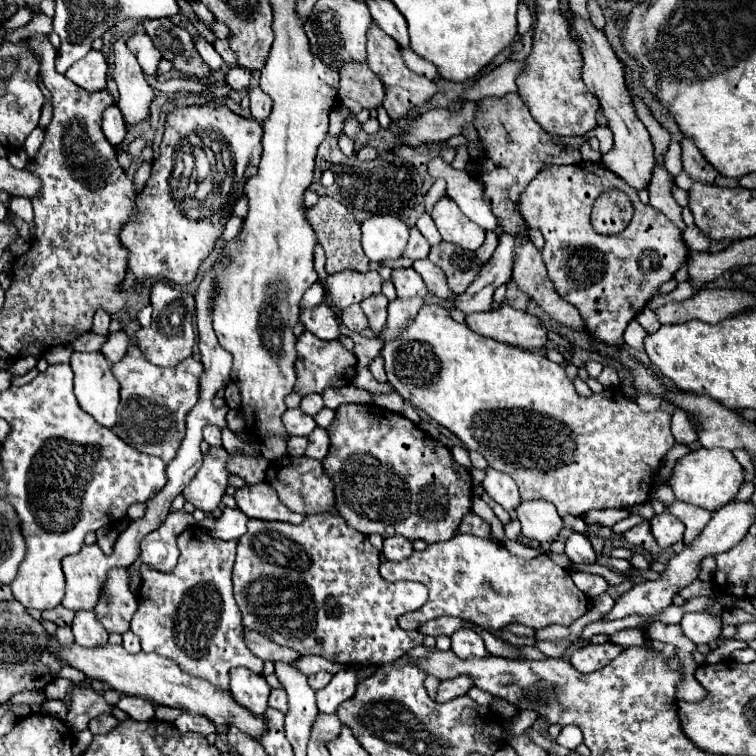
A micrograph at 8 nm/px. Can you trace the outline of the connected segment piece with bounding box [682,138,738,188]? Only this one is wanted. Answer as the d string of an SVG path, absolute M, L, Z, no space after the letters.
M690 138L682 140L682 164L684 164L684 172L694 180L694 182L706 182L712 186L720 186L720 188L736 188L738 180L734 178L726 178L720 172L716 172L700 154L700 150L690 144Z

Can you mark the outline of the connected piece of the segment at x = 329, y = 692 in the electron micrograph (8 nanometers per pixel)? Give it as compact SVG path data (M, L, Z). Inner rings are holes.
M340 670L332 676L330 684L316 692L316 706L322 714L334 714L336 708L356 692L358 672Z

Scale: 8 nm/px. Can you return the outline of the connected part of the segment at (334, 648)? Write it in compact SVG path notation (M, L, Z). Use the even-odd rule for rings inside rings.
M336 512L306 516L300 524L250 518L246 534L238 540L232 574L234 600L242 612L244 628L256 630L272 642L300 654L318 654L340 664L390 664L398 660L420 646L424 636L402 630L396 618L418 610L428 600L428 590L416 582L386 582L378 572L378 556L380 552L370 544L368 536L350 528Z

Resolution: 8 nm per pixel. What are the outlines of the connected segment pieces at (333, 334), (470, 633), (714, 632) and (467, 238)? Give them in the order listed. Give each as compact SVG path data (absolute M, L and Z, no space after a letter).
M318 304L314 310L302 310L300 322L308 332L316 334L322 340L334 340L340 336L334 312L324 304Z
M458 628L450 640L452 652L460 658L484 658L488 654L484 640L472 628Z
M706 610L702 612L692 612L686 614L680 622L684 634L694 642L694 644L708 644L720 636L722 630L722 618L712 616Z
M440 198L436 202L436 206L430 212L438 232L442 234L444 242L456 244L464 250L478 250L484 244L484 230L470 222L460 208L456 206L456 202L452 198Z

